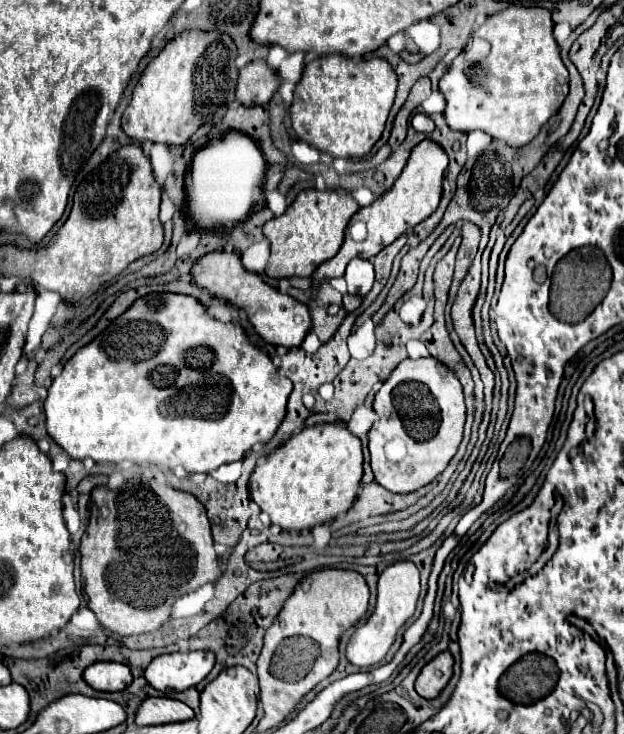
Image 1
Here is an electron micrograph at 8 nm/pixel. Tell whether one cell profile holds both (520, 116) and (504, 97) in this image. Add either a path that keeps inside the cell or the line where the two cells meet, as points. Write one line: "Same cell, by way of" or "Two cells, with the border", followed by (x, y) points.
Same cell, by way of (517, 106)

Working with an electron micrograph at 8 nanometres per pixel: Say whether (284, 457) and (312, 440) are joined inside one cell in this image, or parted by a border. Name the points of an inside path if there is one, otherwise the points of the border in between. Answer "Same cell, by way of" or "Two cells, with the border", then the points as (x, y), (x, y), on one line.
Same cell, by way of (298, 442)

